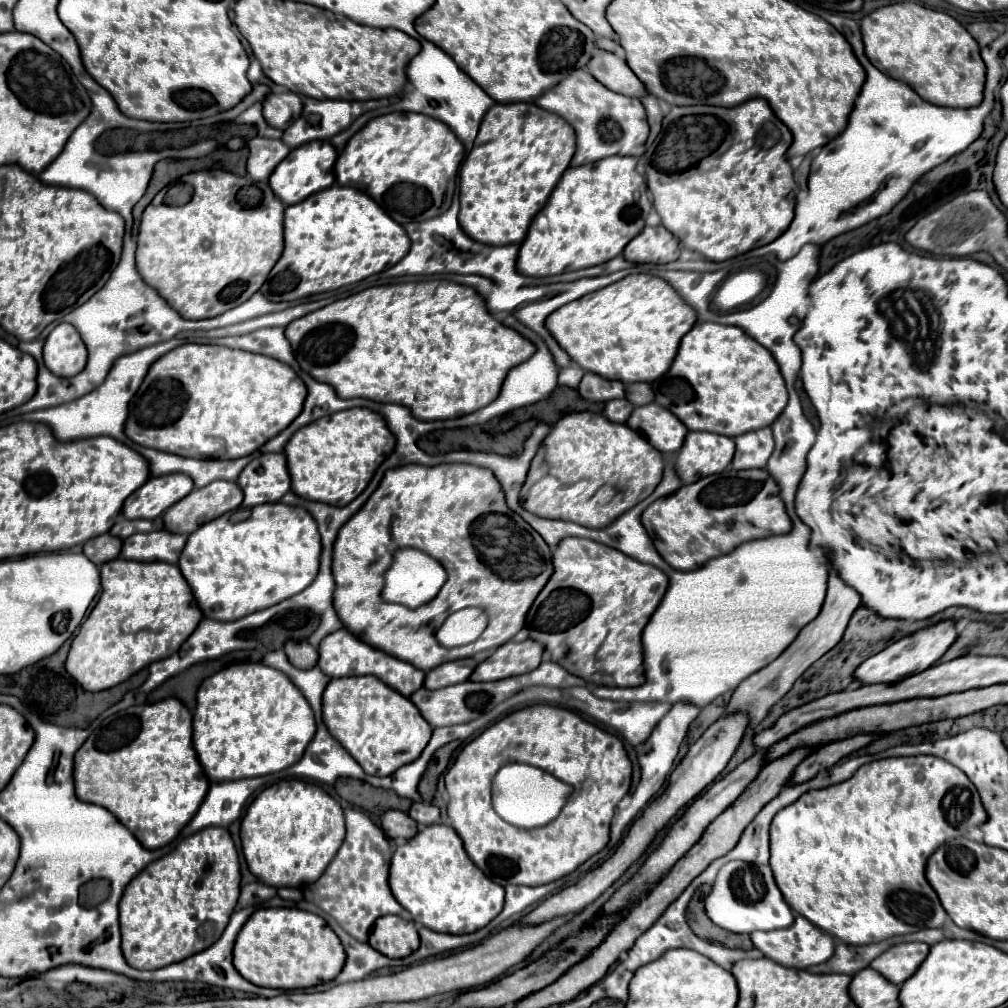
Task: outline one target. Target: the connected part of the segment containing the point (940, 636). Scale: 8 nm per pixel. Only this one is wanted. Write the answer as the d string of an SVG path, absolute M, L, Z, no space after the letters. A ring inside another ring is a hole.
M942 621L934 627L918 631L914 635L908 635L906 639L900 639L900 641L888 645L884 651L872 655L854 671L854 679L860 681L862 685L874 685L874 683L888 683L890 685L890 683L902 681L908 675L922 673L924 669L932 667L946 653L946 649L956 641L956 637L958 637L958 633L954 629L954 623Z

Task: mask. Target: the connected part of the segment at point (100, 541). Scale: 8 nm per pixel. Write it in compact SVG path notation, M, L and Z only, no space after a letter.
M104 533L84 543L84 555L98 567L106 561L116 559L120 555L120 549L122 549L122 541L118 537L112 537L110 533Z

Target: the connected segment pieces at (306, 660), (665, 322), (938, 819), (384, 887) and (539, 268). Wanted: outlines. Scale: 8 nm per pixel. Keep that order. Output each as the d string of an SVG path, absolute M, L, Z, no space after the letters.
M286 641L284 653L296 669L312 669L318 661L318 651L308 641Z
M638 273L560 307L548 317L548 331L568 353L570 361L586 371L622 383L652 383L670 369L680 339L694 323L694 309L666 281Z
M916 755L916 757L890 757L890 759L878 759L872 763L862 765L848 781L824 787L824 789L812 789L808 793L804 793L798 801L794 801L792 805L784 807L782 811L776 813L772 827L770 827L770 867L774 871L774 879L784 895L784 899L788 901L788 905L804 915L808 921L812 921L814 925L818 925L820 929L824 929L826 933L830 933L832 937L842 939L848 945L870 945L870 943L878 943L884 939L890 939L894 935L906 935L906 933L916 933L920 929L932 929L932 927L942 927L948 919L948 913L944 911L944 907L938 901L936 891L930 887L928 879L926 879L926 863L930 859L930 855L948 839L966 835L966 831L970 827L982 825L988 819L978 791L972 785L972 781L968 781L968 777L954 767L952 763L934 757L934 755Z
M358 808L346 809L344 817L346 835L342 847L332 859L332 863L326 867L324 875L304 887L304 899L312 901L322 911L332 915L346 933L364 943L368 941L368 933L374 921L382 915L400 915L402 905L394 899L388 885L392 857L388 837Z
M606 157L604 161L596 161L592 165L570 167L564 171L562 181L552 191L548 205L534 217L528 235L520 245L516 269L528 277L548 277L610 261L612 257L620 255L626 243L644 229L644 221L650 209L652 201L648 199L644 177L636 173L634 157Z

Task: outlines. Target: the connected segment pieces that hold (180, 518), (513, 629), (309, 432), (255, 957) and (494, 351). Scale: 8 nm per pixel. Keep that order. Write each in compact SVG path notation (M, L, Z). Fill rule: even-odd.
M212 481L202 489L194 489L164 513L164 529L170 533L190 535L202 523L212 521L242 503L242 489L234 481Z
M444 463L436 467L406 465L386 471L368 503L340 529L334 543L332 573L336 579L334 609L344 627L350 633L356 633L360 641L368 641L368 645L376 645L376 649L400 657L402 661L416 665L416 669L428 671L444 661L472 657L510 641L524 627L524 617L536 599L536 593L540 593L552 575L553 565L544 539L528 527L520 515L508 509L492 471L476 465ZM472 535L494 535L496 543L506 539L506 547L500 547L500 557L496 559L496 553L492 557L486 549L482 551L476 547ZM404 547L428 553L448 571L448 579L440 593L428 601L428 605L420 605L420 609L386 603L380 597L384 571L388 569L394 551ZM466 607L480 607L488 613L488 627L484 633L474 643L460 647L448 649L436 643L434 633L442 621Z
M354 407L322 417L298 429L284 447L292 491L302 499L346 505L366 489L374 471L392 453L392 449L394 435L382 415L370 409Z
M288 907L258 909L238 933L234 967L254 985L274 989L306 989L332 981L344 967L344 945L326 921L314 913Z
M420 281L420 283L396 283L396 285L380 285L380 287L370 287L364 289L360 293L354 293L346 299L338 299L318 311L312 311L296 321L292 321L292 325L286 327L284 331L286 339L290 341L294 353L296 353L296 361L300 365L302 371L306 371L310 377L316 377L316 381L324 381L326 385L332 385L332 389L336 389L338 397L364 397L376 403L396 403L402 407L408 407L412 417L420 419L420 421L444 421L444 419L456 419L456 417L464 417L470 415L474 411L478 411L480 407L490 405L498 393L500 393L500 385L504 381L504 377L508 375L508 371L520 363L524 363L528 357L532 357L532 353L536 351L534 345L524 339L518 331L504 327L500 321L496 321L486 309L484 309L484 299L466 285L458 285L452 281Z

